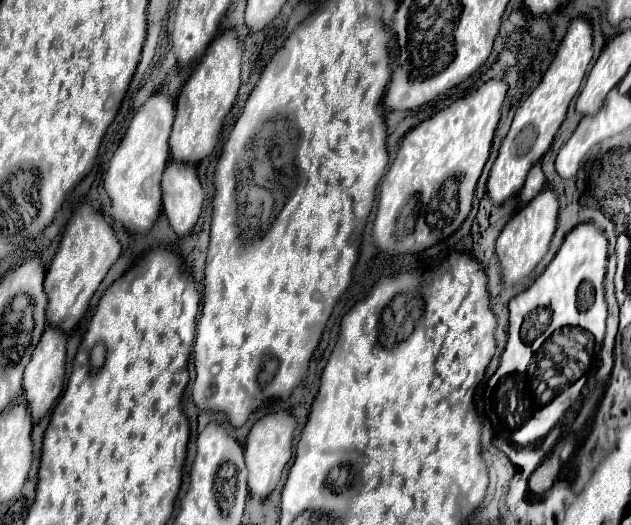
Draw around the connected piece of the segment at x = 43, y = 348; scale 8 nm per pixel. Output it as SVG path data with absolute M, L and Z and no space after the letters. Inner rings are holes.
M47 327L39 345L35 347L35 353L31 355L31 361L25 369L25 377L23 377L23 389L25 389L25 397L27 397L27 405L31 411L33 421L43 419L49 409L55 405L57 397L63 391L63 381L65 381L65 343L67 343L67 335L55 327Z

